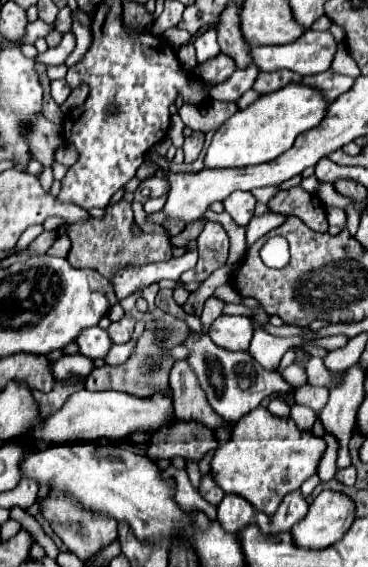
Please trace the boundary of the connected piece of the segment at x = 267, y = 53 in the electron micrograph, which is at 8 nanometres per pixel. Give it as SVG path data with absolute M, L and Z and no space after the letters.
M309 29L305 35L301 35L295 43L289 45L279 45L279 47L255 47L251 49L253 55L253 63L259 67L259 71L279 71L279 69L289 69L301 77L307 75L315 75L315 73L323 73L331 67L333 57L337 53L337 41L333 39L333 35L329 31L313 31Z

